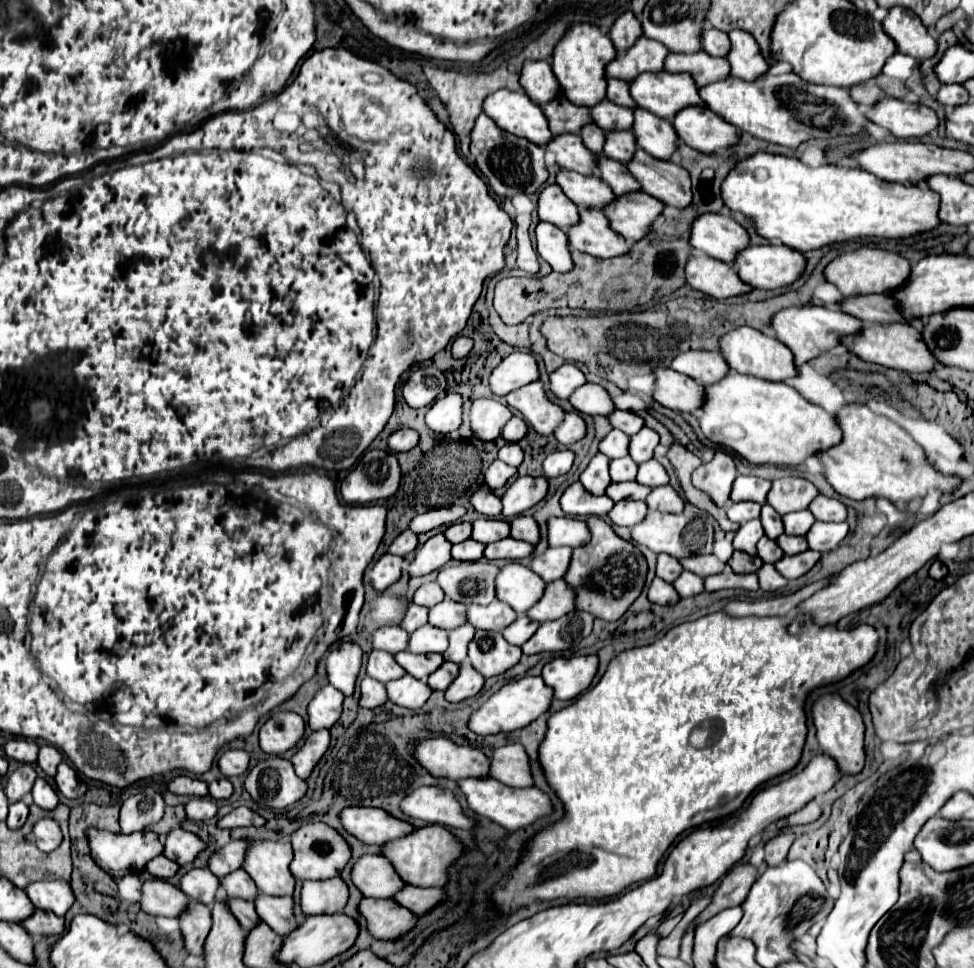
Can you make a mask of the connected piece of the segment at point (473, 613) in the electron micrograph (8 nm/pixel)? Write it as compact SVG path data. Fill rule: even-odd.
M494 600L488 606L468 606L468 622L476 630L486 630L486 632L502 632L506 626L510 626L518 614L506 606L500 600Z

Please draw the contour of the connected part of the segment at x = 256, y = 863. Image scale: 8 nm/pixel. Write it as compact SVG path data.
M250 840L244 870L256 882L258 890L268 896L292 896L296 878L290 872L292 846L272 840Z

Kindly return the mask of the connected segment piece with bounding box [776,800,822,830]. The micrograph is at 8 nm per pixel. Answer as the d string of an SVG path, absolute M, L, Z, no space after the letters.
M812 800L812 802L808 802L808 806L804 806L802 810L794 812L792 816L778 820L776 826L778 826L780 830L782 830L782 828L792 828L792 826L800 826L800 824L814 822L814 820L818 820L820 816L822 816L822 808L820 808L820 804L818 804L816 800Z

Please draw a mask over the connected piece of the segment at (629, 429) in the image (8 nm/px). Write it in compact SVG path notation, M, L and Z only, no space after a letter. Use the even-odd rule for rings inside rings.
M614 410L610 416L608 416L610 424L618 430L622 430L624 434L628 436L634 436L638 434L638 430L644 428L644 420L638 416L638 414L632 414L632 412L622 412L622 410Z

